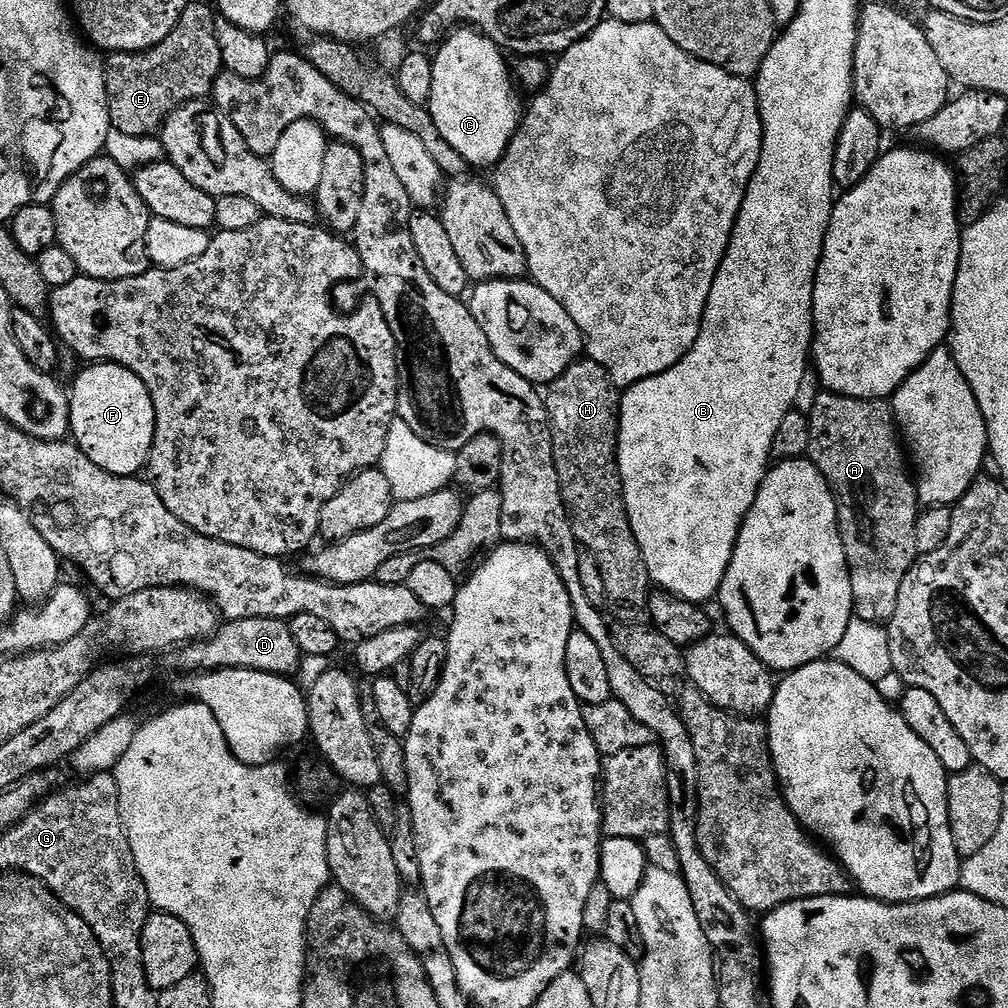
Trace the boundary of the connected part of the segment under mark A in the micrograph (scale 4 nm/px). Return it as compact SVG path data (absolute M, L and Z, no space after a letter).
M824 390L812 411L807 413L807 418L810 426L807 459L824 475L836 495L836 513L840 519L840 537L850 574L855 619L887 625L894 618L894 609L898 607L898 590L918 559L914 546L914 522L918 522L918 514L922 510L920 497L916 495L916 482L906 463L906 452L898 435L896 418L892 415L891 403L859 400Z

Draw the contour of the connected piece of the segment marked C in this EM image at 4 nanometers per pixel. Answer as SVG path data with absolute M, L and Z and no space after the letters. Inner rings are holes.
M467 26L453 32L435 49L434 90L426 107L438 134L462 154L465 165L495 169L520 127L522 104L520 108L517 85L504 59L505 53L489 36Z

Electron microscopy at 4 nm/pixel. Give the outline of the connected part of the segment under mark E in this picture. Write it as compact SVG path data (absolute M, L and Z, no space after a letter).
M189 2L186 10L182 10L178 26L174 26L171 34L158 42L158 46L145 52L114 52L107 57L104 81L108 113L115 131L156 136L171 112L192 100L211 97L216 79L225 67L216 33L218 16L213 5L208 4Z

